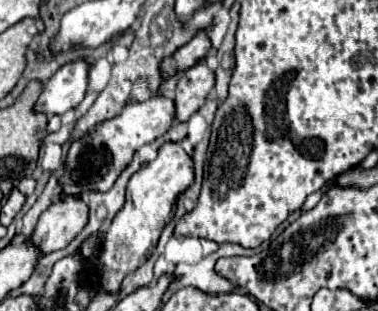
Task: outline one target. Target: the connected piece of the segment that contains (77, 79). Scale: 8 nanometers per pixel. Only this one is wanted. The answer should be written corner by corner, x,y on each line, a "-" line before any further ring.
77,59
59,67
59,71
47,81
35,111
47,115
61,115
69,109
75,109
87,91
91,65
85,59

